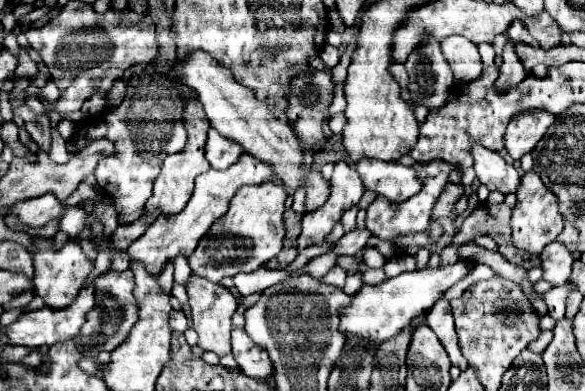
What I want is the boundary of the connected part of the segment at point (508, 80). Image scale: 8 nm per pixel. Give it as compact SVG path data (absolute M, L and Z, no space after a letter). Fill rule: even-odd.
M507 40L505 48L503 48L503 64L501 64L499 70L501 70L501 72L499 72L499 78L497 78L497 82L495 82L499 90L511 88L511 86L519 84L519 82L527 76L527 72L525 72L525 68L523 68L521 60L517 58L517 54L515 54L515 50L513 50L513 40Z

